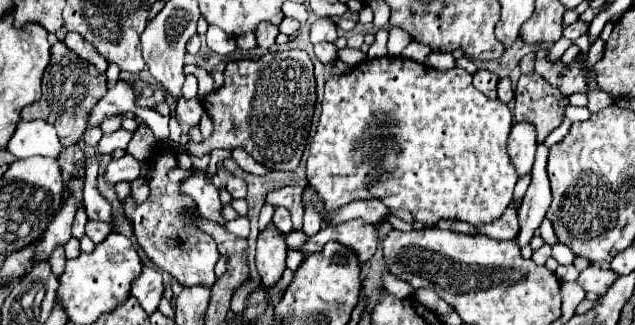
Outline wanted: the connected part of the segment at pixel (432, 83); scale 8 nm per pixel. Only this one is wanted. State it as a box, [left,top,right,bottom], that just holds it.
[307,57,517,225]

